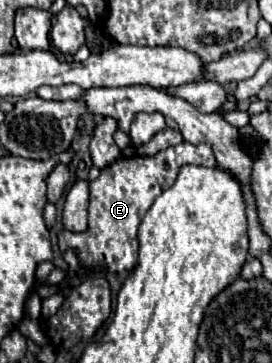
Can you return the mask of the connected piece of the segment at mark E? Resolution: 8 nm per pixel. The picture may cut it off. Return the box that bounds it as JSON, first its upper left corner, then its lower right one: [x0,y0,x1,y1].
[58,142,218,272]

